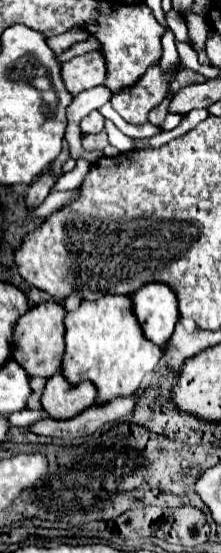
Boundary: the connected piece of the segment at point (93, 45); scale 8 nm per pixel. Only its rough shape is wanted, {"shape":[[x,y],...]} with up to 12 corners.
{"shape":[[96,37],[76,43],[72,49],[60,55],[62,61],[70,57],[100,51],[102,43]]}

